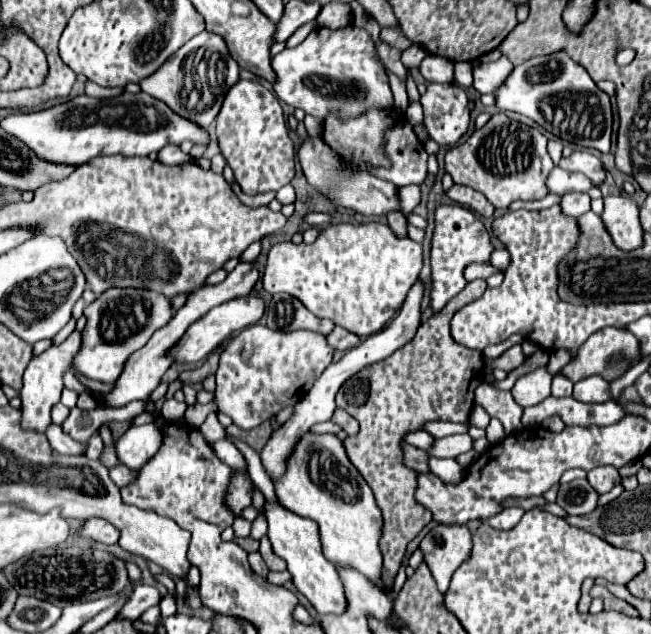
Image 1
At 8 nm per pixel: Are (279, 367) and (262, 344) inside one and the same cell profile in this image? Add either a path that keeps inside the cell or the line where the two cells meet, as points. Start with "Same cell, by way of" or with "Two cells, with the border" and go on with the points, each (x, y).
Same cell, by way of (274, 353)

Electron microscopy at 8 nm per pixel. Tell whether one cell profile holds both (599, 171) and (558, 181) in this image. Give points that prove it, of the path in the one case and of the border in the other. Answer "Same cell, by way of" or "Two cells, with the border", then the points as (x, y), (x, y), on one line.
Two cells, with the border (557, 166), (561, 167), (563, 170), (569, 171), (570, 173), (584, 174), (586, 177), (590, 178), (590, 181), (594, 182), (595, 186)

